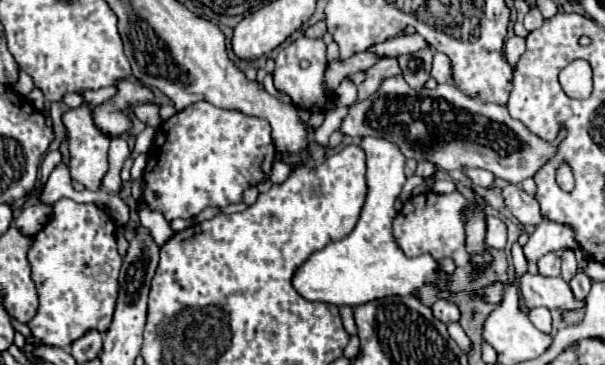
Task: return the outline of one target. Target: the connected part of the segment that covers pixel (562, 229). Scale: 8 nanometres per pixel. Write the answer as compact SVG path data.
M544 218L536 226L528 244L524 246L524 256L528 260L536 262L546 252L558 252L558 250L566 250L566 248L574 250L576 246L578 246L578 242L576 242L576 234L574 234L572 226Z

